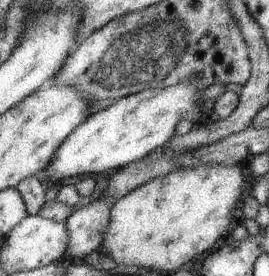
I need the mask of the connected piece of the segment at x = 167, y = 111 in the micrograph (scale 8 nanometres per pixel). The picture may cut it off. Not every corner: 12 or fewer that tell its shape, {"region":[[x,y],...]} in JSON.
{"region":[[192,82],[94,110],[41,173],[113,173],[207,116]]}

